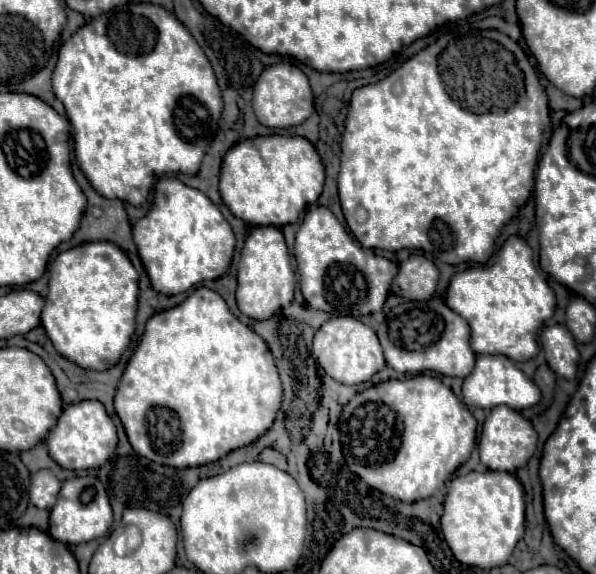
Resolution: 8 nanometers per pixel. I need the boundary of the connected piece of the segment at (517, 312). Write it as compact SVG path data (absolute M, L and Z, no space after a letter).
M510 236L490 266L476 266L452 276L446 304L470 326L470 348L476 354L504 354L516 362L538 354L538 330L554 314L554 292L536 270L532 248L518 236Z

